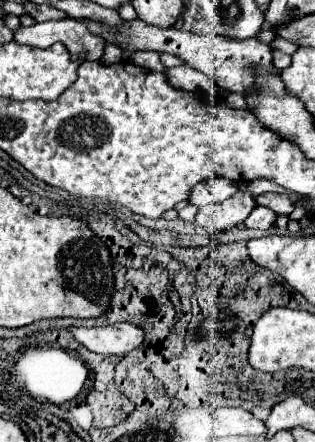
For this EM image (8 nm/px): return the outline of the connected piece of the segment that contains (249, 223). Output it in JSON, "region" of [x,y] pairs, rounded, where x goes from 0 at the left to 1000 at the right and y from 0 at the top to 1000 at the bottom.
{"region":[[[813,464],[813,473],[800,473],[800,482],[781,491],[775,509],[787,518],[832,518],[832,523],[844,523],[844,518],[857,518],[870,509],[870,500],[876,500],[876,482],[870,477],[857,477],[857,473],[832,468],[832,464]]]}

